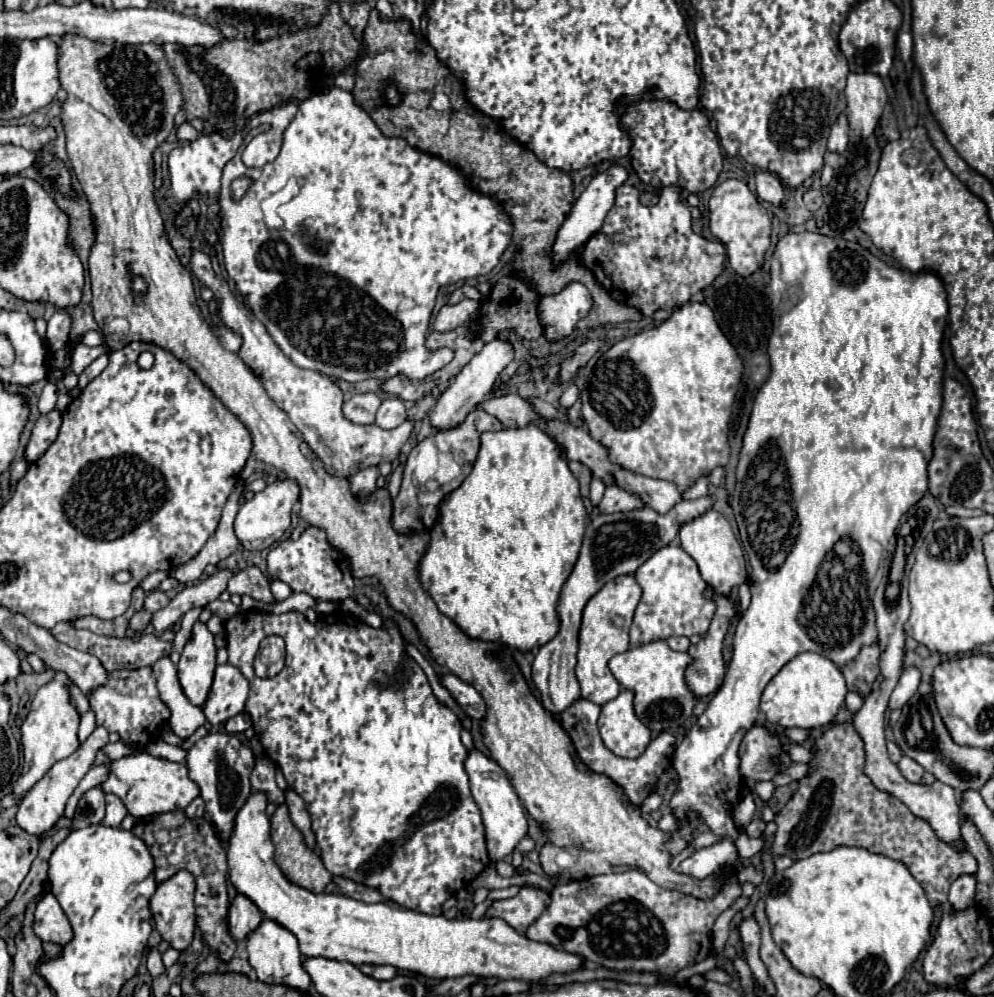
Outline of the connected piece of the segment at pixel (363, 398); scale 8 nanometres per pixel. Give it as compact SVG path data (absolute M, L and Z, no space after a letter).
M378 392L356 394L342 406L342 414L354 424L372 424L380 402L382 402L382 398Z

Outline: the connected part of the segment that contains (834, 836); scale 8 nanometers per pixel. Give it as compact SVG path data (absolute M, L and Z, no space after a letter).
M834 722L818 738L814 738L810 770L798 780L798 788L784 808L774 816L776 834L770 844L772 856L788 856L792 860L808 858L816 852L830 852L838 846L858 846L874 854L904 862L910 874L924 888L928 902L936 908L948 898L950 884L960 874L976 874L976 860L968 850L956 854L948 842L940 842L936 832L916 818L892 794L876 790L864 774L866 750L852 722Z

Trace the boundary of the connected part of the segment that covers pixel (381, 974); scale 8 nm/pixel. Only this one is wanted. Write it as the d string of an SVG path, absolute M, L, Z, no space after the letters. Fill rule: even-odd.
M362 964L360 970L376 980L392 980L398 972L394 966L374 966L374 964Z

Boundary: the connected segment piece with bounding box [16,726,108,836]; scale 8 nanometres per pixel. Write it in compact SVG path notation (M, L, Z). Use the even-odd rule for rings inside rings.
M96 726L96 730L80 744L80 748L70 754L64 760L58 760L34 786L32 790L22 798L22 802L18 804L18 814L16 814L16 822L20 828L24 828L28 834L34 836L42 836L46 830L50 830L56 820L64 814L64 806L68 802L68 798L72 796L74 788L80 784L80 780L86 776L86 772L92 768L94 758L98 754L98 750L102 750L108 744L108 730L102 726Z

